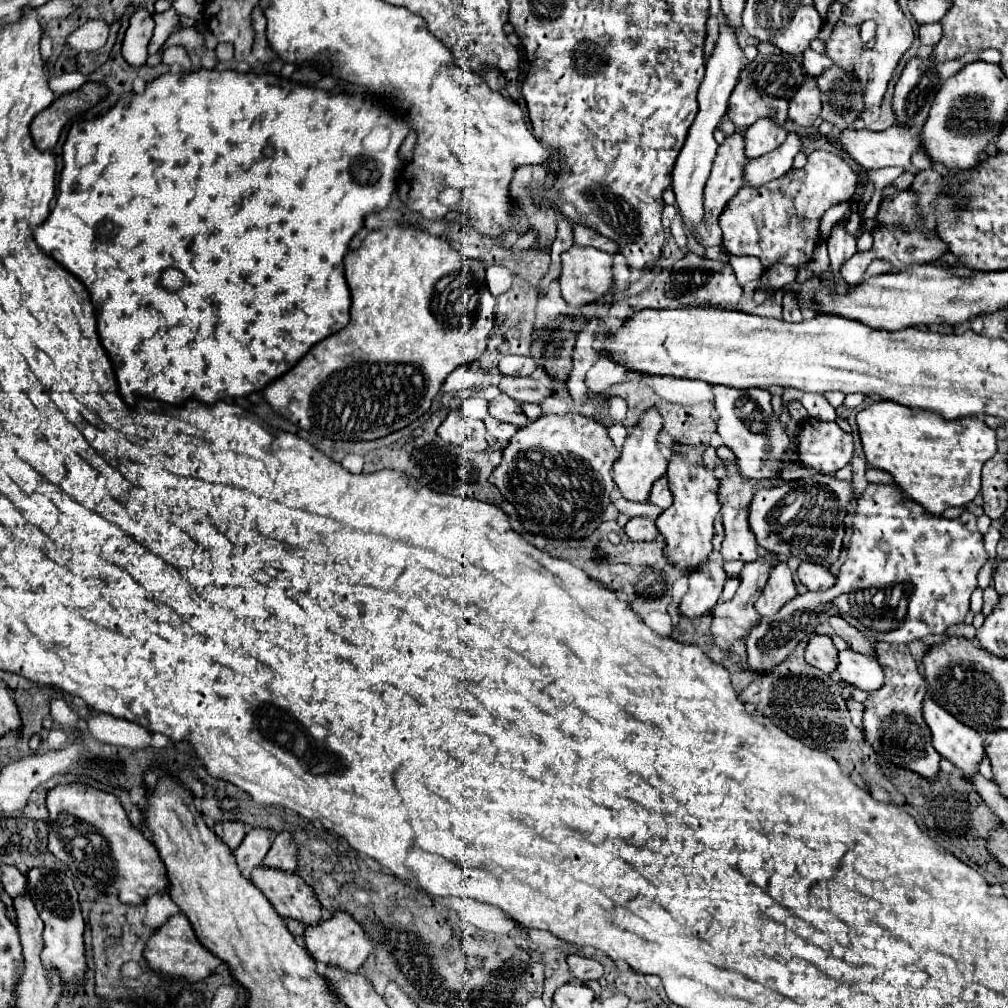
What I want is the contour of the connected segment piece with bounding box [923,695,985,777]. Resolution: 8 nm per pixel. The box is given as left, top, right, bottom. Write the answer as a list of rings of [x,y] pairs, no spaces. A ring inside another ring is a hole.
[[[931,695],[923,699],[923,719],[931,729],[937,753],[959,767],[963,777],[969,777],[985,755],[983,737],[975,729],[957,721],[949,711],[935,703]]]

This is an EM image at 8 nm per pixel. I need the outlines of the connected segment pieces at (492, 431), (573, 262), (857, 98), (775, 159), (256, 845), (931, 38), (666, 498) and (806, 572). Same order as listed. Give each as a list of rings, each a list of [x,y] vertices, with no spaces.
[[[487,417],[485,419],[485,425],[487,425],[487,431],[491,437],[495,439],[511,439],[515,435],[515,431],[519,429],[517,425],[509,425],[509,423],[503,423],[503,421],[497,421],[493,417]]]
[[[573,245],[561,253],[563,271],[559,277],[561,295],[571,307],[599,301],[611,287],[613,257],[593,247]]]
[[[833,65],[817,77],[821,89],[823,111],[821,117],[831,121],[837,129],[851,127],[851,121],[861,113],[861,95],[857,93],[857,81],[849,77],[839,65]]]
[[[789,133],[787,139],[777,149],[765,153],[763,157],[749,159],[745,167],[745,183],[761,187],[785,175],[793,165],[793,157],[803,149],[803,141],[805,141],[803,135]]]
[[[261,827],[261,829],[249,829],[243,843],[233,851],[237,865],[241,871],[251,871],[257,863],[263,861],[265,853],[269,851],[271,843],[275,839],[275,833]]]
[[[939,23],[921,25],[919,27],[919,39],[923,45],[935,45],[941,39],[941,25]]]
[[[661,477],[653,483],[653,489],[651,489],[651,497],[649,497],[651,503],[659,505],[661,509],[667,509],[671,503],[673,503],[673,493],[669,489],[669,481],[667,477]]]
[[[803,561],[797,567],[797,575],[799,581],[809,589],[809,591],[819,591],[819,589],[829,589],[835,585],[835,577],[831,575],[831,571],[825,565],[813,565]]]

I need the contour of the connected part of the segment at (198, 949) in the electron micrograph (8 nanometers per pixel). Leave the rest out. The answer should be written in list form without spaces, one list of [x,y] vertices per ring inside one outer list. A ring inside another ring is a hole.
[[[183,913],[173,915],[167,923],[161,925],[161,929],[157,929],[157,933],[149,939],[149,943],[145,947],[145,959],[149,961],[149,965],[155,971],[161,971],[167,977],[185,977],[191,983],[209,977],[213,973],[213,969],[221,965],[221,959],[217,959],[209,949],[205,949],[199,943],[191,923],[187,921],[187,917]]]

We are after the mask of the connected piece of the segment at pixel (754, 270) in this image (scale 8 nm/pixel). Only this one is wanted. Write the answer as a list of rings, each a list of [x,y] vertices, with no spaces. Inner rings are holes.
[[[731,257],[729,263],[741,285],[759,281],[759,277],[763,275],[763,265],[761,265],[761,261],[757,261],[757,257]]]

